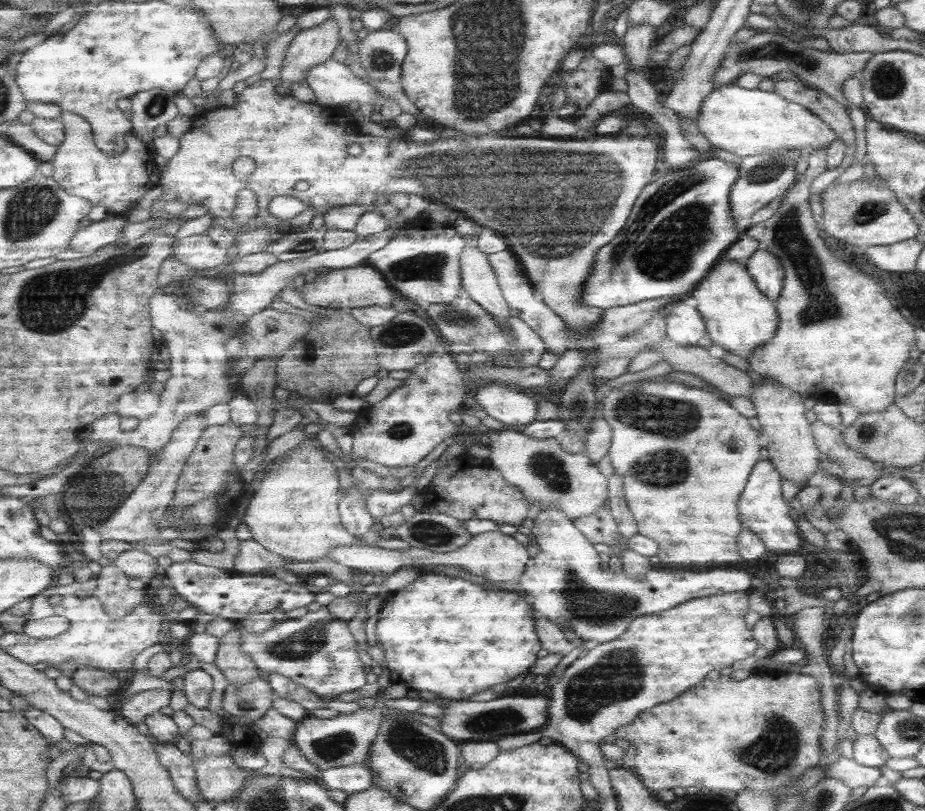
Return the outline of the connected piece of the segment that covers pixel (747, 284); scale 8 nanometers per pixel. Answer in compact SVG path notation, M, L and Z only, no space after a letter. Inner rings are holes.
M721 259L692 292L698 300L699 312L705 319L708 337L725 351L746 358L771 340L779 315L776 303L757 286L747 267L731 259Z

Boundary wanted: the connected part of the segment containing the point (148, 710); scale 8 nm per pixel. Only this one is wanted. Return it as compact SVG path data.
M171 689L144 690L134 694L122 705L119 712L128 722L137 725L137 723L143 722L147 716L159 712L165 706L169 706L171 696L173 696L173 690Z

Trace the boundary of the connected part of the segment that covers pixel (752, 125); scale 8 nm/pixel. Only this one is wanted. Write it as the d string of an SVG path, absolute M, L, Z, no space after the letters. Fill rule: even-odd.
M734 83L715 89L705 98L699 112L698 126L713 147L730 152L740 159L787 150L799 151L800 156L805 157L815 150L827 148L836 138L823 120L799 103L781 99L773 91L763 91L760 88L745 90Z

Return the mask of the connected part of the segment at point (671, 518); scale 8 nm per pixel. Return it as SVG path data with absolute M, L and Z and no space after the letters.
M665 376L650 378L645 382L634 381L613 388L606 393L601 403L604 419L613 429L612 443L608 452L610 464L616 473L622 476L624 495L629 505L628 509L631 510L631 514L637 521L638 532L658 542L659 552L657 556L663 566L675 568L675 570L692 571L703 571L703 568L719 569L733 566L739 560L737 535L741 532L739 530L741 525L737 518L737 498L746 485L748 474L751 472L755 460L759 460L759 446L753 446L755 440L757 440L755 429L749 428L747 420L737 414L737 409L729 401L719 398L719 395L705 392L703 389L687 387L685 384L675 382L675 380L668 380Z

